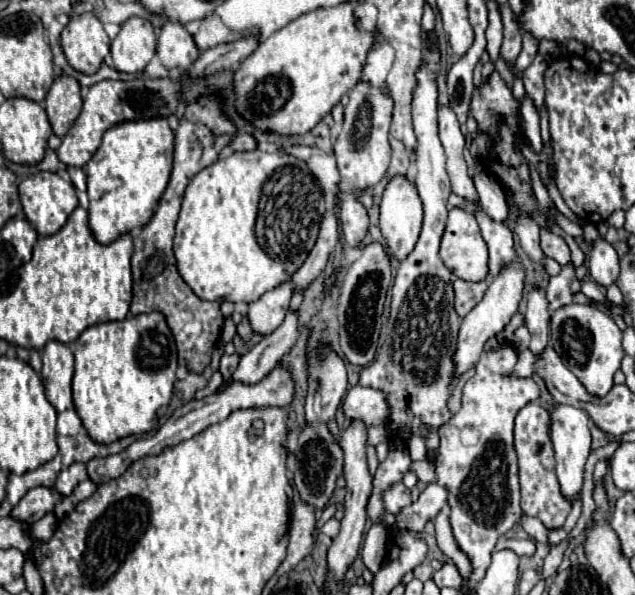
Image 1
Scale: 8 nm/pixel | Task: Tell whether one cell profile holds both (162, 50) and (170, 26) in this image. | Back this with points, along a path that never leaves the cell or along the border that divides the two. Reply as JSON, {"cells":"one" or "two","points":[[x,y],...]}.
{"cells":"one","points":[[166,38]]}

